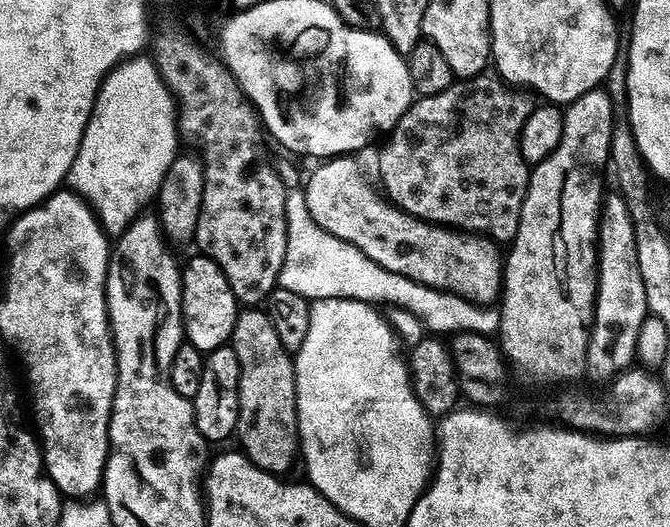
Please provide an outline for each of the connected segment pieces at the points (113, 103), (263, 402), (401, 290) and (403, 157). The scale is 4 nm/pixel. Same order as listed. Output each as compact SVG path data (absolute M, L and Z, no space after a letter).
M144 54L127 57L121 60L120 63L100 81L100 89L96 95L94 110L90 114L90 122L82 134L82 142L78 146L78 154L74 158L74 162L68 171L68 179L66 181L67 187L88 203L88 207L95 212L96 219L100 221L100 227L104 229L109 237L119 238L129 227L131 227L141 213L147 209L144 207L146 207L151 200L153 203L153 201L157 199L162 182L177 158L178 149L176 149L176 144L178 145L178 109L175 100L172 99L172 92L164 85L164 79L160 76L160 72L156 68L151 57L146 58L144 57Z
M256 306L245 307L237 315L230 346L234 354L238 354L240 367L240 417L236 423L239 447L262 470L284 474L298 460L296 365L293 353L282 346L282 338L278 338L267 311Z
M302 194L295 197L294 214L288 216L286 258L282 258L278 284L286 290L294 290L294 294L305 296L310 302L322 298L342 298L373 306L393 304L393 309L408 313L420 326L428 327L432 334L492 334L500 326L500 313L493 307L471 304L452 292L439 292L402 274L394 274L394 270L386 270L378 266L378 262L366 258L358 246L348 240L334 238L334 234L322 230L322 226L310 218L310 210Z
M488 75L474 76L471 80L457 79L446 90L442 90L442 94L413 99L412 105L406 110L406 114L402 114L402 118L397 122L396 127L392 129L390 135L385 139L389 140L385 142L384 149L380 152L380 180L384 183L385 189L383 188L383 191L386 193L387 199L402 211L409 212L419 220L447 226L453 230L467 230L472 234L483 234L497 242L511 242L518 230L520 211L522 210L522 202L526 198L530 171L529 164L522 158L520 131L526 122L526 118L530 118L534 100L527 91L505 84L499 75Z

